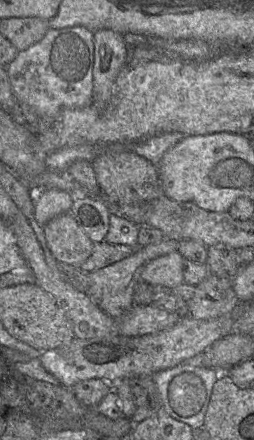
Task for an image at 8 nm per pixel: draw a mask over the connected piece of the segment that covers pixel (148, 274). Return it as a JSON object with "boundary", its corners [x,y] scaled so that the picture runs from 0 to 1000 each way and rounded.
{"boundary":[[[697,570],[583,593],[551,614],[547,636],[598,650],[685,655],[720,643],[720,584]]]}

